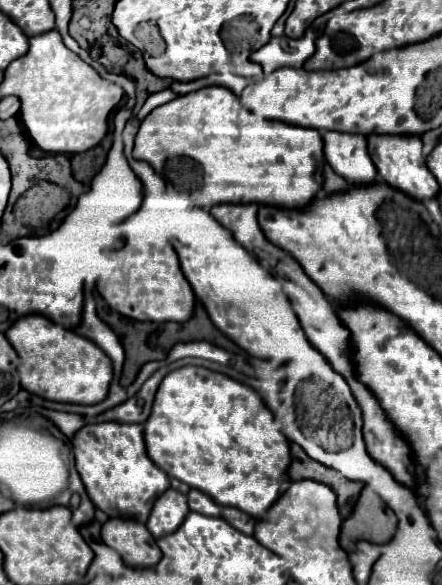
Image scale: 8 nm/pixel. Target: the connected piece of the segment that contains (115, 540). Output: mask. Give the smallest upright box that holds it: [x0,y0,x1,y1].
[101,519,161,567]

